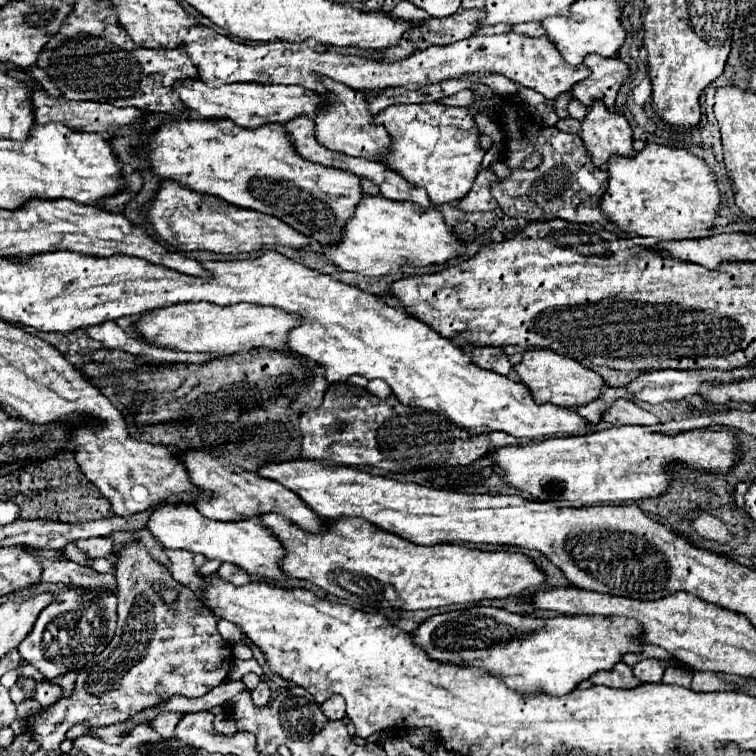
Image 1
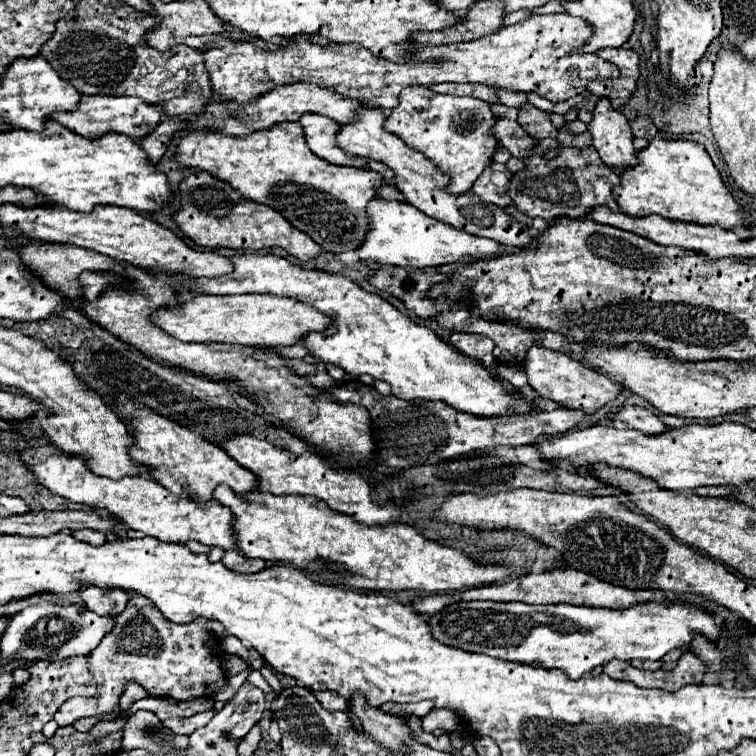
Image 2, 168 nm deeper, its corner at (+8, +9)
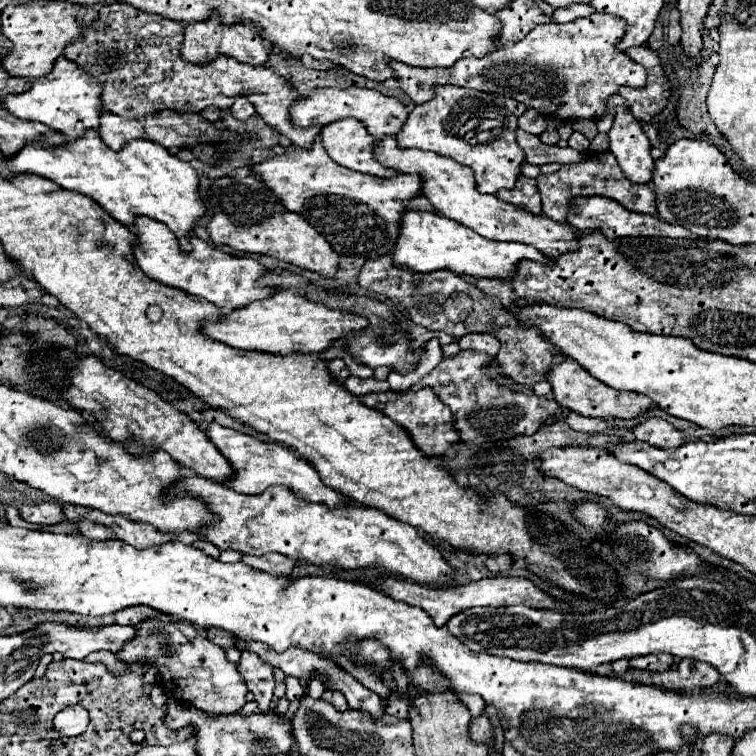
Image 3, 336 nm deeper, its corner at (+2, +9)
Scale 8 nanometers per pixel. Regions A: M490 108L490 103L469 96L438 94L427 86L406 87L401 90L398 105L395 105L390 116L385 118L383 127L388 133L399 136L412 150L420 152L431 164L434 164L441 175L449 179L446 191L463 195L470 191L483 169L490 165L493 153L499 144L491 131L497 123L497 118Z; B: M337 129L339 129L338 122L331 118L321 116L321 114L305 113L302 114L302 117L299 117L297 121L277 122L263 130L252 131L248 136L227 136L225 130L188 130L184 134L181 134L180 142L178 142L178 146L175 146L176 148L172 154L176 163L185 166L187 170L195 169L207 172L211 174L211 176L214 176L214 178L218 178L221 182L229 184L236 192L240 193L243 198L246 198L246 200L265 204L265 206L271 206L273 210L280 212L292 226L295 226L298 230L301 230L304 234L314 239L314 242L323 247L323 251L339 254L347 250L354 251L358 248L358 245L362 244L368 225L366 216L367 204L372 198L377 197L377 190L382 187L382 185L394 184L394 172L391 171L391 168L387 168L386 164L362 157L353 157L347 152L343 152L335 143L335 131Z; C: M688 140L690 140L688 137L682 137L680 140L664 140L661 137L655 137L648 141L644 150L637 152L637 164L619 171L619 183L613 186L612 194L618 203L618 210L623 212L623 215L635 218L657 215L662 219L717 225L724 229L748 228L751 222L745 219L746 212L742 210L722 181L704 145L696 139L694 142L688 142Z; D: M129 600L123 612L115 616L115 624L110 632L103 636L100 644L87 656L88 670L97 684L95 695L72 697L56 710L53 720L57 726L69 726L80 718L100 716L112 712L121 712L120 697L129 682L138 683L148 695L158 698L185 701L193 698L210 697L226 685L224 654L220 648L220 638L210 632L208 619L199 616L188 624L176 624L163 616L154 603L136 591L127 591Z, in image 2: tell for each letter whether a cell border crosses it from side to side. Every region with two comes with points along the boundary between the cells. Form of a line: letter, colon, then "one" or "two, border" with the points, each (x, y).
A: one
B: two, border (296, 121), (301, 126), (306, 146), (319, 158), (337, 165), (372, 169), (385, 183)
C: one
D: one

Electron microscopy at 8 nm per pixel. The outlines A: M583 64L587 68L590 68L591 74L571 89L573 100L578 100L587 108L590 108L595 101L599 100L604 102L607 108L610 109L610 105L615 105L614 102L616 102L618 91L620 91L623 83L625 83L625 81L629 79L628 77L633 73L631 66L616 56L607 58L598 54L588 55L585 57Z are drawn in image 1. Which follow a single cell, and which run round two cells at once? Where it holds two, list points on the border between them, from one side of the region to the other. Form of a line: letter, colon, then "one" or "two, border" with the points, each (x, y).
A: one

